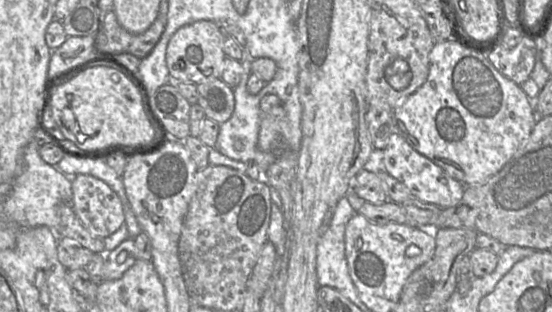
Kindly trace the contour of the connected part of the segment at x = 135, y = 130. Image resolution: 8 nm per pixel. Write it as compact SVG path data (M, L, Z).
M89 68L59 86L52 93L50 109L64 139L81 153L136 151L148 148L155 139L139 92L121 72L114 69Z

